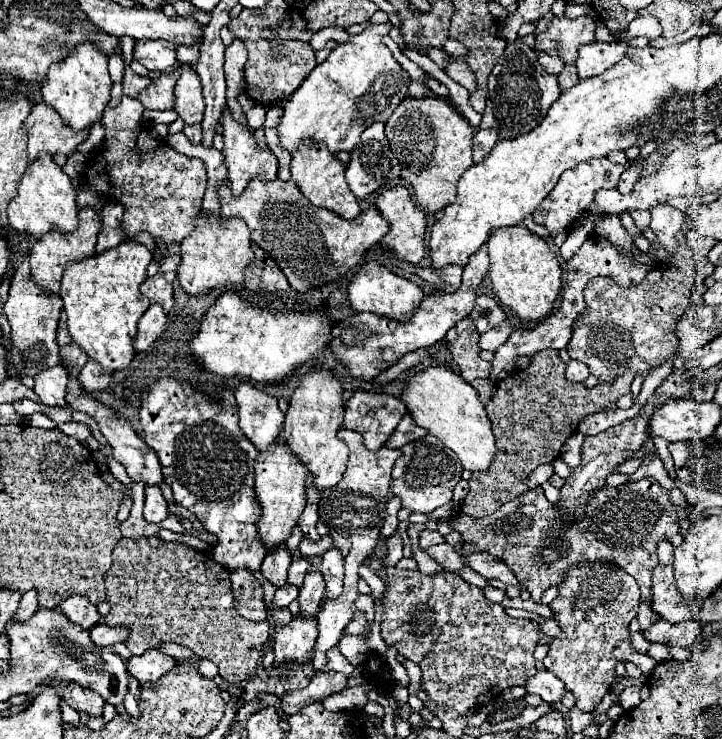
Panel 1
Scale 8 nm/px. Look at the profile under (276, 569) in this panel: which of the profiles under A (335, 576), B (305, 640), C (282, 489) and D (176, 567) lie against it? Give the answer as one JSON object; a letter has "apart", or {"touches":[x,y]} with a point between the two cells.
{"A":"apart","B":"apart","C":{"touches":[276,549]},"D":"apart"}

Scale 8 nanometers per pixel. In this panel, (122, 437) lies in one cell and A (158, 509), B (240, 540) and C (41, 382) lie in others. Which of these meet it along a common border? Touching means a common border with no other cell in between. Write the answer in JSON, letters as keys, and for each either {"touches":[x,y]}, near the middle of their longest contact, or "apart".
{"A":{"touches":[153,486]},"B":{"touches":[155,454]},"C":{"touches":[67,387]}}

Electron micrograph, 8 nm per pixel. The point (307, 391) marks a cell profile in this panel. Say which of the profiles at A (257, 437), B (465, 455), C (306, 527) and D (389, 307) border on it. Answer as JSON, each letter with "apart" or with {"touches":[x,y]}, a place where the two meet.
{"A":{"touches":[281,427]},"B":"apart","C":{"touches":[314,485]},"D":"apart"}

